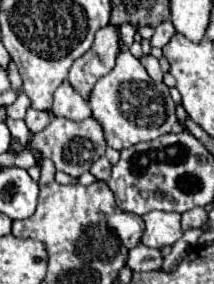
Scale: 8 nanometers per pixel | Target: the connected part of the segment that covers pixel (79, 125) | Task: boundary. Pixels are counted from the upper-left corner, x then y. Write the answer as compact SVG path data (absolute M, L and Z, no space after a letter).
M54 117L46 129L32 135L32 147L42 155L54 161L56 171L64 171L72 177L80 177L86 173L96 159L100 159L106 151L106 141L102 127L96 119L88 117L84 121L72 121L66 117Z

